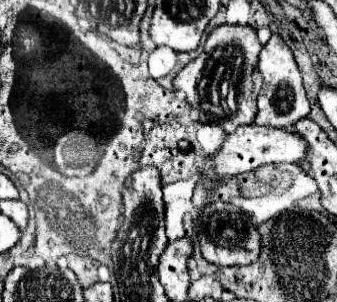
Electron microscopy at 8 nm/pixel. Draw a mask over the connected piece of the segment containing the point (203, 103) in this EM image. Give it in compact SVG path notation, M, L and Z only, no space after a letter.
M219 25L209 33L203 53L187 63L173 79L175 89L183 91L189 105L199 111L199 121L217 123L227 133L253 123L257 115L255 101L263 85L261 73L257 71L261 47L255 29L249 25Z

